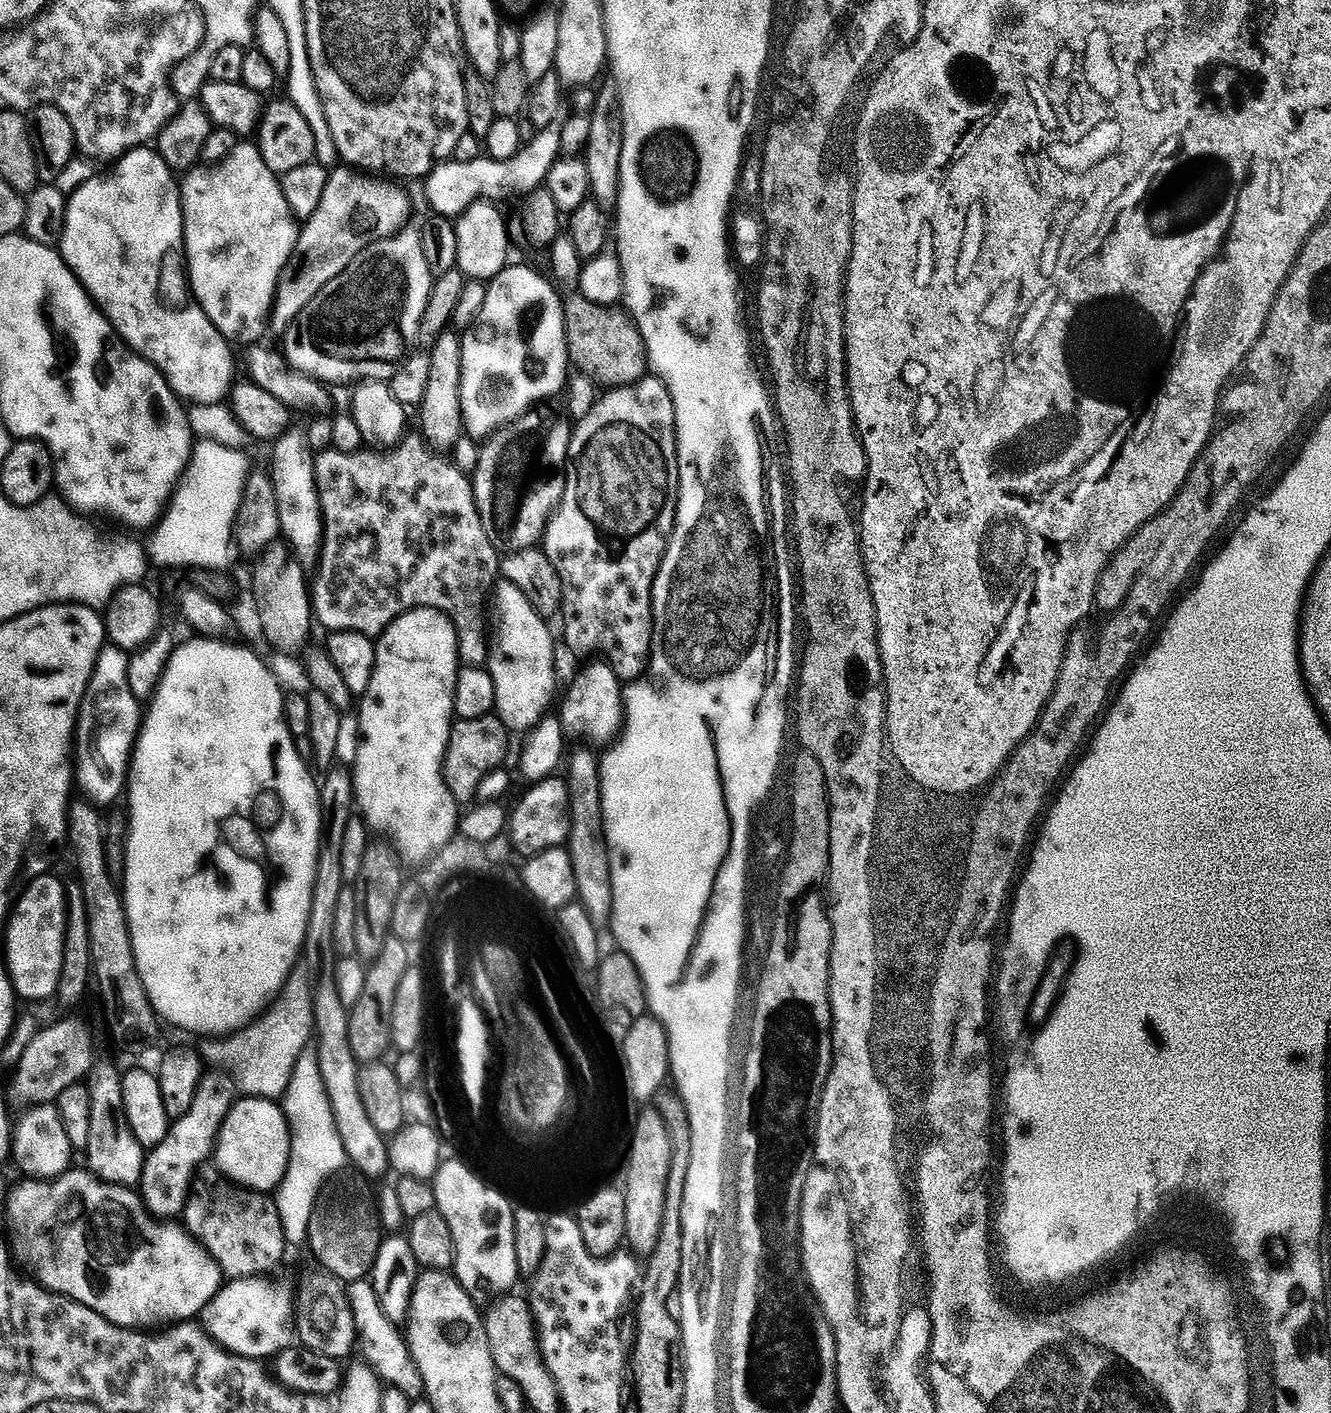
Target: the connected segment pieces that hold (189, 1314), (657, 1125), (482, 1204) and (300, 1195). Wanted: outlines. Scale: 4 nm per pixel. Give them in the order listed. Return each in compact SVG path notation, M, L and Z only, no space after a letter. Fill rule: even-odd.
M69 1170L57 1180L21 1179L21 1184L7 1193L8 1224L12 1227L10 1248L17 1261L24 1260L31 1275L50 1292L57 1292L60 1296L69 1296L76 1303L88 1307L92 1300L88 1296L112 1296L112 1292L120 1292L116 1284L128 1284L124 1288L124 1296L148 1296L148 1292L156 1292L156 1288L136 1288L140 1280L148 1284L148 1280L160 1280L160 1264L168 1264L172 1268L172 1308L100 1308L98 1314L110 1323L123 1328L137 1330L152 1330L157 1326L171 1326L181 1322L191 1321L199 1317L201 1312L220 1292L222 1287L222 1273L215 1257L208 1252L199 1240L192 1243L192 1308L180 1308L180 1304L188 1304L184 1300L184 1288L180 1288L180 1260L184 1260L184 1248L180 1248L180 1236L185 1236L189 1230L183 1223L172 1222L170 1227L164 1228L164 1248L160 1248L160 1228L163 1219L157 1219L148 1211L144 1197L139 1191L122 1184L110 1184L100 1179L91 1171L76 1172Z
M648 1108L643 1112L638 1122L638 1136L641 1139L640 1144L634 1156L630 1158L632 1171L626 1175L624 1186L626 1238L628 1244L631 1244L633 1250L637 1252L633 1252L637 1257L647 1258L653 1252L661 1230L672 1144L666 1125L654 1108Z
M445 1159L434 1177L436 1211L446 1220L453 1236L455 1248L454 1274L462 1274L459 1282L472 1286L472 1268L490 1278L498 1286L498 1278L519 1272L515 1257L514 1208L502 1198L502 1194L488 1192L472 1179L473 1169L460 1160Z
M307 1047L298 1058L292 1079L296 1082L296 1132L300 1132L300 1144L294 1144L296 1160L290 1158L288 1166L292 1172L292 1180L283 1180L275 1197L284 1227L284 1239L289 1245L300 1244L303 1240L305 1243L309 1239L312 1215L308 1212L308 1204L314 1208L318 1204L312 1198L312 1188L316 1188L316 1176L324 1176L324 1172L329 1172L331 1177L337 1175L332 1164L336 1164L336 1156L340 1156L340 1147L343 1146L338 1130L324 1132L324 1128L328 1128L328 1124L333 1124L336 1120L332 1112L331 1099L323 1082L319 1054L315 1047ZM316 1120L324 1120L324 1124L316 1124ZM304 1136L324 1136L324 1144L304 1144ZM312 1160L316 1160L316 1164L312 1164ZM308 1172L312 1172L312 1184L308 1184Z

